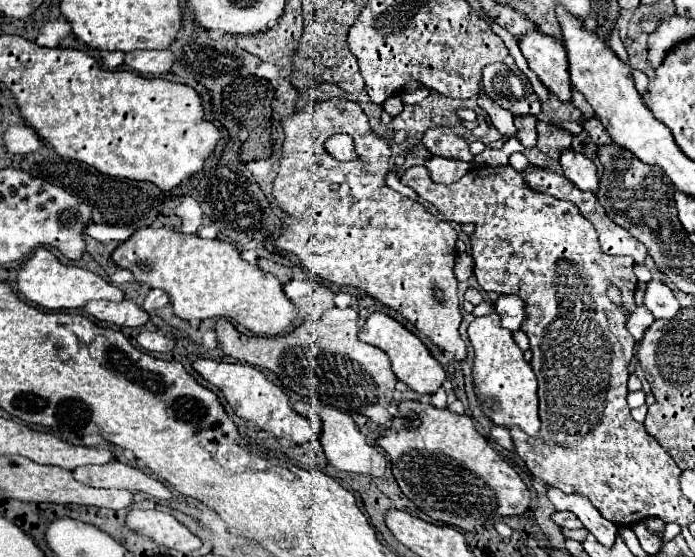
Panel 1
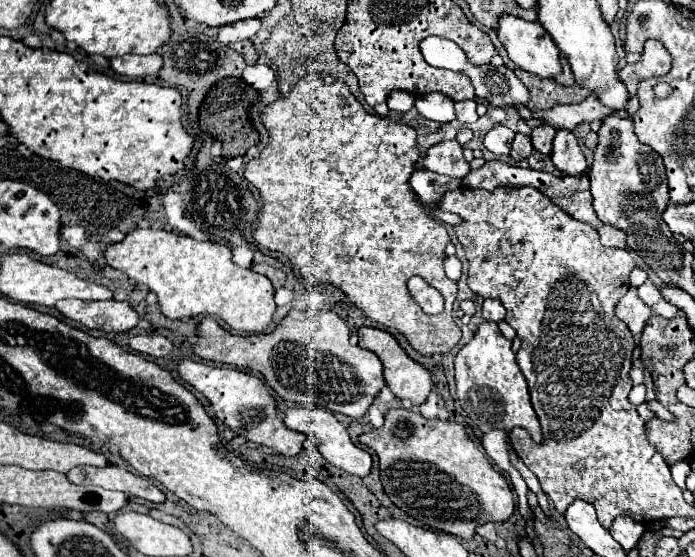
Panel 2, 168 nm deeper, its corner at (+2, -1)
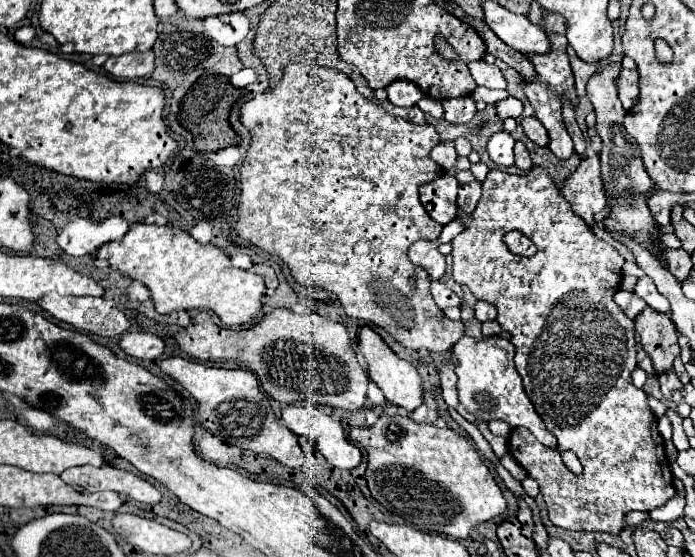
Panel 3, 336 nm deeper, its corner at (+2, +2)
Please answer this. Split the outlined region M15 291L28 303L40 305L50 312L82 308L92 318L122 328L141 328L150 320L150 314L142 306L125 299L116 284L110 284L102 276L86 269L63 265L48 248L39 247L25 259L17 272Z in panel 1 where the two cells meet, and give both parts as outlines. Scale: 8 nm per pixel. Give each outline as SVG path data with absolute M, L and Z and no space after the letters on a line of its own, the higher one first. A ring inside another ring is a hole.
M43 247L35 249L33 254L28 256L22 266L18 269L15 291L17 291L17 293L28 303L40 305L45 309L49 309L50 312L82 308L88 301L93 300L105 300L112 302L125 300L123 291L118 289L116 284L110 284L105 278L102 278L102 276L99 276L91 271L87 271L86 269L82 269L71 264L63 265L55 257L55 255L48 250L48 248Z
M127 299L120 302L88 301L82 309L96 320L122 328L141 328L150 320L150 314L147 314L142 306L137 306L136 303Z

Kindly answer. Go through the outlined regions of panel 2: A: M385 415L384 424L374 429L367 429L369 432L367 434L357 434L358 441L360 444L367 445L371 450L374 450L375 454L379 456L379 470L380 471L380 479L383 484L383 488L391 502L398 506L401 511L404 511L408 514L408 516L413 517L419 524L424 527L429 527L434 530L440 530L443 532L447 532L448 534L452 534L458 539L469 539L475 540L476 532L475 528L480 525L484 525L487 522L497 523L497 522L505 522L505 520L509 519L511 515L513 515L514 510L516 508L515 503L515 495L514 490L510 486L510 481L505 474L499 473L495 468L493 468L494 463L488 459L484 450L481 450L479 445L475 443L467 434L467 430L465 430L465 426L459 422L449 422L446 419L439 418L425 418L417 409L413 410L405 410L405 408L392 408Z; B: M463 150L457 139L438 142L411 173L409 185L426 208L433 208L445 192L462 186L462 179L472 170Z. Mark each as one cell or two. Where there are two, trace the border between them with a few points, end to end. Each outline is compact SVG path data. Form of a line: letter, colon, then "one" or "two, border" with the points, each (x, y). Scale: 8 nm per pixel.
A: one
B: two, border (420, 166), (437, 173), (461, 179)

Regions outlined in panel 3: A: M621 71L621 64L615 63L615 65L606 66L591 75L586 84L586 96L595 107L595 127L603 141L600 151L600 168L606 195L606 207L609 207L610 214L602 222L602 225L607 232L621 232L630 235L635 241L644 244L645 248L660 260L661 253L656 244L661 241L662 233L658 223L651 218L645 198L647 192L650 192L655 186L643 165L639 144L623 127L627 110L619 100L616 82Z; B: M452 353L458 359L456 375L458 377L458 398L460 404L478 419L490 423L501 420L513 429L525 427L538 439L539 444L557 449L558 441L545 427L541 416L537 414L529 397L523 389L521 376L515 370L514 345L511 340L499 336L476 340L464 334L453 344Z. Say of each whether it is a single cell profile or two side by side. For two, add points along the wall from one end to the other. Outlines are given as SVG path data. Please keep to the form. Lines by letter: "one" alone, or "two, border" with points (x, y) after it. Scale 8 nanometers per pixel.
A: one
B: one

